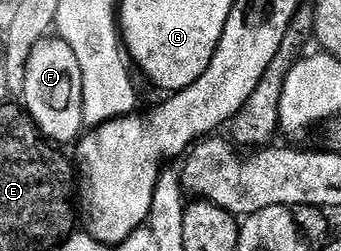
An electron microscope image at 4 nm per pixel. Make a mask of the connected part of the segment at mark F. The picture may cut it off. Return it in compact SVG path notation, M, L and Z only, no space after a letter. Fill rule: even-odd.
M47 35L36 43L26 64L21 104L47 141L59 147L77 142L84 132L84 87L76 51L68 47L63 37Z

